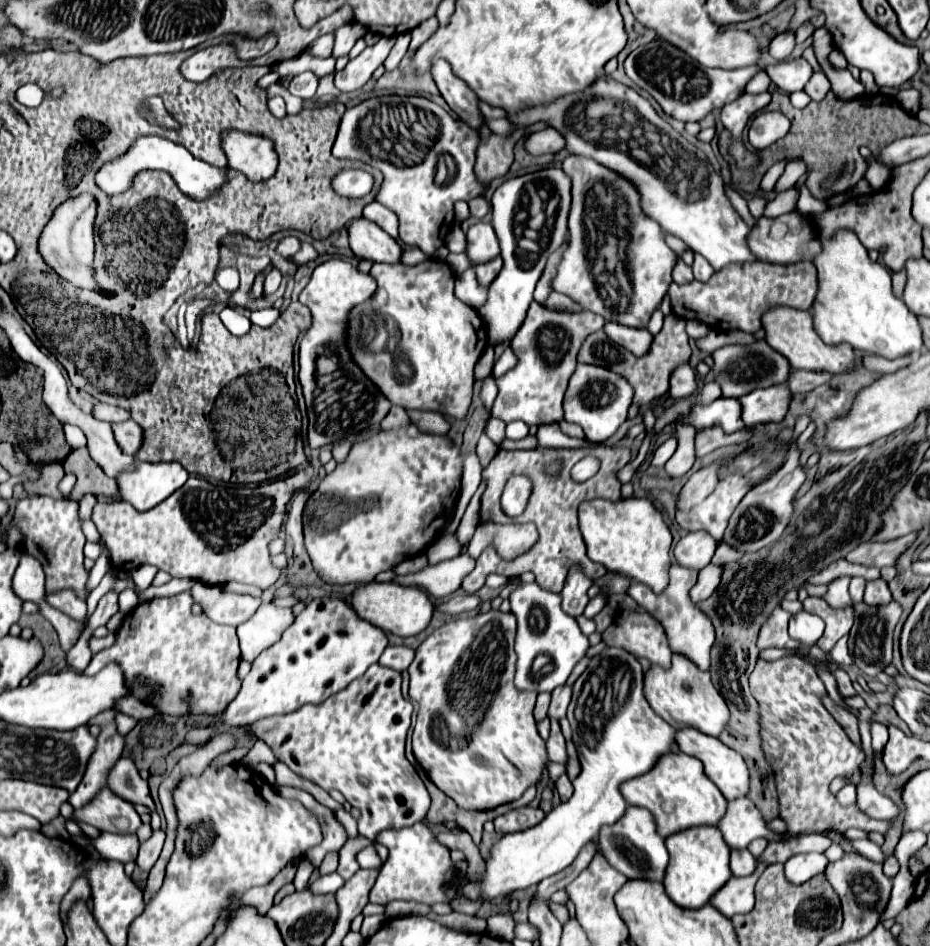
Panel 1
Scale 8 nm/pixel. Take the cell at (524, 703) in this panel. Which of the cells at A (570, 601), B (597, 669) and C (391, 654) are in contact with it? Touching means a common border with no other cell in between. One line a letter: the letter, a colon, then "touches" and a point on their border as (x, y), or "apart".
A: apart
B: apart
C: touches (413, 659)

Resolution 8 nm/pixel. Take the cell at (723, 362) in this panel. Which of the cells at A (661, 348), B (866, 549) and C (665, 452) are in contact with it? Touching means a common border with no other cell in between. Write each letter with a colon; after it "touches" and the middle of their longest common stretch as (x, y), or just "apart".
A: apart
B: apart
C: apart

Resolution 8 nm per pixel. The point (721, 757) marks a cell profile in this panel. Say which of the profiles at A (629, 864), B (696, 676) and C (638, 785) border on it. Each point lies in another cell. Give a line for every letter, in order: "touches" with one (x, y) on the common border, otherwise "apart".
A: apart
B: touches (698, 730)
C: touches (704, 772)

